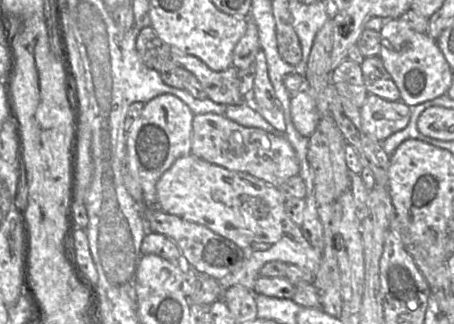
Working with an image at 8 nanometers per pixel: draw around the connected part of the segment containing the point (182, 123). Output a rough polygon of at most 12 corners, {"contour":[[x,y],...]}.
{"contour":[[180,98],[145,103],[126,134],[126,171],[143,207],[190,154],[195,114]]}

